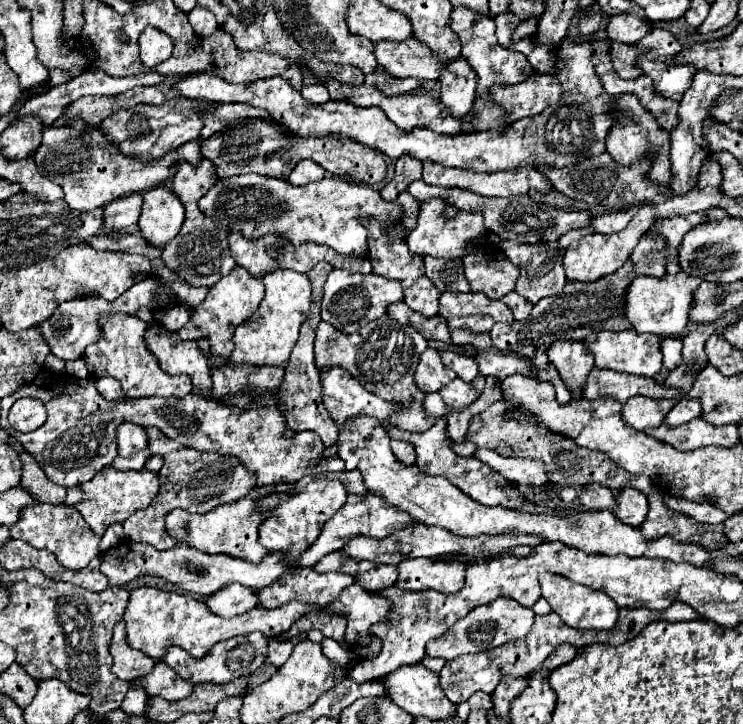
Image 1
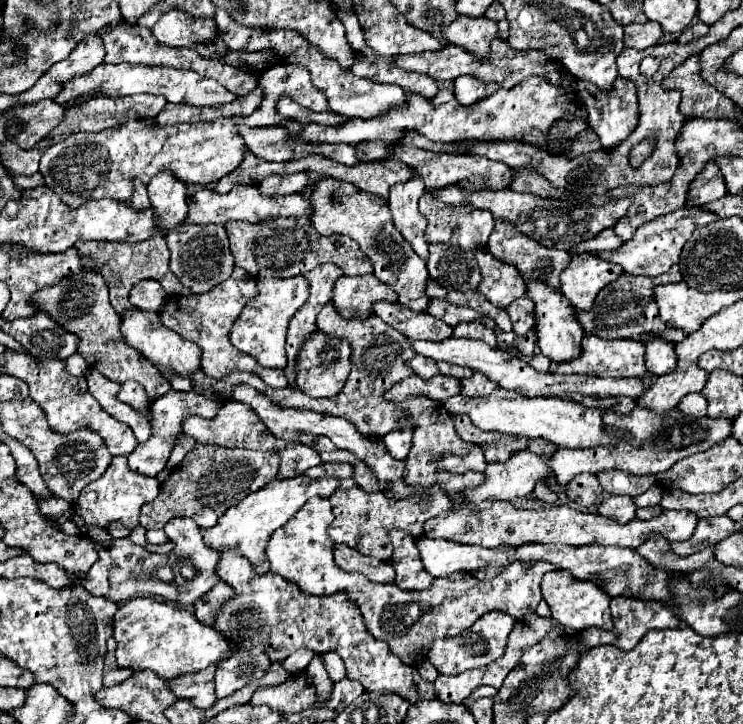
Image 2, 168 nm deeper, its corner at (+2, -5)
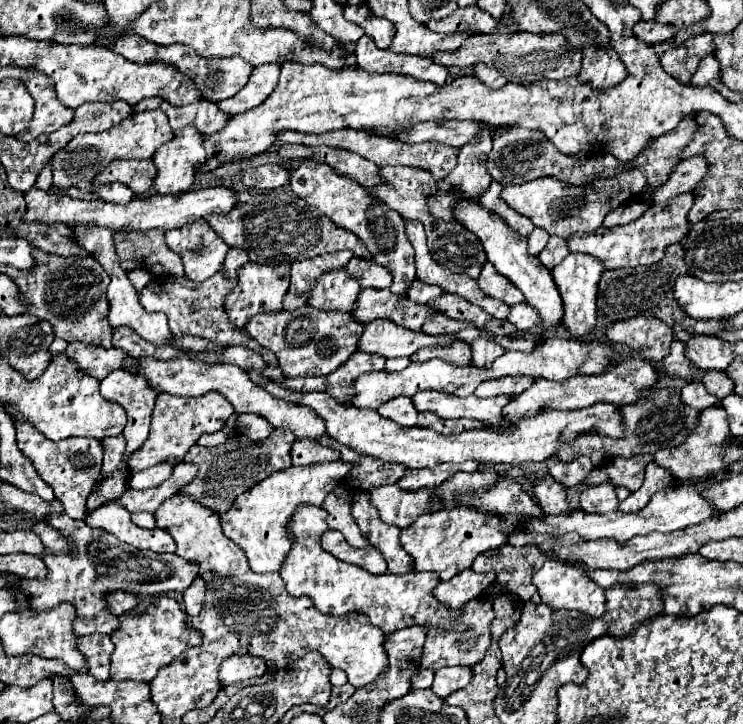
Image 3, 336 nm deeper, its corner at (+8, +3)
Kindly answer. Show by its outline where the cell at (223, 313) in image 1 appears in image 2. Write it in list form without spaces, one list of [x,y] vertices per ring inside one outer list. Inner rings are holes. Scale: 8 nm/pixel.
[[[234,268],[232,276],[228,280],[224,280],[222,284],[218,284],[216,288],[212,288],[206,294],[192,294],[192,296],[168,296],[166,304],[162,306],[160,320],[166,328],[178,332],[182,338],[198,344],[198,348],[202,350],[200,362],[202,362],[202,370],[206,372],[206,376],[212,378],[222,378],[228,376],[228,372],[254,372],[258,376],[262,376],[262,380],[272,386],[272,388],[286,388],[288,380],[286,374],[282,370],[274,370],[274,368],[262,368],[252,356],[246,356],[244,352],[236,350],[230,344],[230,328],[234,324],[234,320],[240,316],[242,308],[258,294],[256,288],[256,280],[244,270],[244,268]]]

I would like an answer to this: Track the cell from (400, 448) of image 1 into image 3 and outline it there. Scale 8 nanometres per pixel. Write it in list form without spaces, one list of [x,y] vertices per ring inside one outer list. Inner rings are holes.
[[[398,396],[388,400],[388,404],[382,404],[378,408],[378,414],[382,418],[392,418],[400,426],[414,426],[418,418],[418,410],[412,406],[412,400],[408,396]]]

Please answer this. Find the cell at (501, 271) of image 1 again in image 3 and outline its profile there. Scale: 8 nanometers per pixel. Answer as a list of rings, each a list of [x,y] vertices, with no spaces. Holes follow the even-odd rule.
[[[486,262],[486,264],[482,266],[482,272],[480,272],[480,276],[478,276],[478,288],[480,288],[486,296],[496,298],[496,300],[502,300],[502,302],[506,302],[508,306],[518,304],[518,302],[524,302],[522,292],[520,292],[508,278],[504,278],[502,274],[498,274],[496,268],[494,268],[490,262]]]

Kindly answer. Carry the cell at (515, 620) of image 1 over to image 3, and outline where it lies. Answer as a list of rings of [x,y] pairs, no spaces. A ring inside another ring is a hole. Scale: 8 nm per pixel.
[[[486,598],[472,600],[470,604],[466,604],[464,616],[450,630],[430,630],[426,634],[426,644],[424,644],[420,664],[434,672],[444,666],[474,666],[474,664],[478,664],[484,658],[488,646],[492,644],[490,626],[492,626],[494,618],[496,616],[494,616],[492,602],[488,602]]]

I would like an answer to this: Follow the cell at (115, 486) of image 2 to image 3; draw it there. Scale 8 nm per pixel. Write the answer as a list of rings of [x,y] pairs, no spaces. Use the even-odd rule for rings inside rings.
[[[112,436],[108,440],[100,440],[102,446],[104,446],[104,464],[102,464],[102,470],[100,470],[100,478],[94,486],[94,490],[102,484],[104,478],[108,478],[114,470],[118,470],[118,466],[122,464],[122,458],[124,458],[124,436]]]

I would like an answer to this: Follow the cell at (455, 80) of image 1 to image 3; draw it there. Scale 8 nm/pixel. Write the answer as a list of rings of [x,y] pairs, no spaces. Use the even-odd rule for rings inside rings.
[[[476,64],[472,76],[478,78],[478,80],[480,80],[482,84],[486,84],[488,88],[502,88],[502,86],[508,82],[502,74],[498,74],[494,68],[490,68],[490,66],[486,66],[486,64]]]

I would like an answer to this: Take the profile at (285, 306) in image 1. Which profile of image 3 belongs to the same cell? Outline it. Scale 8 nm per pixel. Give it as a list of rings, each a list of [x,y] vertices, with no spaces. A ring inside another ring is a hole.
[[[254,262],[244,264],[244,268],[240,268],[238,272],[240,284],[236,290],[232,290],[226,298],[224,298],[224,308],[226,314],[230,318],[230,322],[246,332],[246,324],[256,316],[256,314],[264,314],[264,312],[282,312],[282,300],[288,292],[290,286],[290,266],[280,264],[280,266],[260,266]]]

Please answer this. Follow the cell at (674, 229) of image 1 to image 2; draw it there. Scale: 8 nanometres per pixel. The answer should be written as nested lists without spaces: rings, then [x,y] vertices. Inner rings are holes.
[[[684,206],[676,212],[670,212],[666,216],[658,216],[654,222],[646,222],[642,224],[634,236],[626,242],[622,242],[620,248],[610,250],[610,252],[598,252],[596,256],[608,262],[614,262],[618,266],[622,266],[624,272],[628,274],[642,274],[642,276],[660,276],[664,272],[668,272],[668,268],[672,264],[678,262],[682,246],[686,244],[686,240],[692,236],[694,230],[710,224],[716,220],[716,214],[704,210],[704,208],[692,208],[692,206]]]

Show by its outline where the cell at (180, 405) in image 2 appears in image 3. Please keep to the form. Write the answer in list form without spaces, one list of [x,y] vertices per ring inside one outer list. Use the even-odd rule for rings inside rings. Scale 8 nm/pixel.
[[[160,392],[156,398],[156,408],[152,412],[152,426],[150,426],[150,436],[144,442],[142,448],[138,448],[130,458],[128,458],[128,468],[132,474],[150,468],[152,464],[158,464],[162,460],[170,460],[174,464],[182,462],[184,454],[192,444],[196,444],[198,436],[204,432],[218,432],[226,420],[234,414],[232,404],[220,394],[220,392],[206,392],[196,398],[184,398],[184,396],[172,396],[168,392]]]

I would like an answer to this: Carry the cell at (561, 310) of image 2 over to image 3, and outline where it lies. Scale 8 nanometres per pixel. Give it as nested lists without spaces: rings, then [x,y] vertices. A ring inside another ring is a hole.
[[[456,204],[456,216],[470,232],[474,232],[480,238],[484,252],[488,256],[488,262],[492,262],[494,268],[502,276],[506,276],[512,284],[516,284],[520,288],[520,292],[524,294],[526,302],[538,310],[542,328],[554,330],[556,326],[560,326],[562,318],[564,318],[564,304],[562,304],[560,292],[552,280],[550,270],[546,270],[536,256],[528,254],[528,240],[524,236],[516,234],[512,228],[508,228],[504,224],[504,220],[500,216],[484,210],[480,204]]]

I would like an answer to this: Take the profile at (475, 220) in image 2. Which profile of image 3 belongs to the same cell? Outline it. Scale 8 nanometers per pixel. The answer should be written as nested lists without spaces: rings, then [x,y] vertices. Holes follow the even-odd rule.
[[[484,126],[484,132],[480,132],[480,136],[476,136],[476,140],[468,142],[466,146],[460,148],[458,154],[458,166],[444,178],[438,182],[438,190],[428,196],[428,210],[432,216],[444,220],[444,222],[458,222],[454,216],[454,206],[458,204],[458,200],[472,200],[478,202],[480,196],[488,190],[492,176],[486,170],[486,158],[492,150],[492,136],[488,136],[488,126]]]

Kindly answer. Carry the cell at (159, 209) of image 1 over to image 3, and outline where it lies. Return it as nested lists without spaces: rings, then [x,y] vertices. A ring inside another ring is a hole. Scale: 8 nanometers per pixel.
[[[180,128],[174,132],[174,138],[160,146],[154,156],[154,166],[156,166],[156,176],[154,176],[154,190],[162,196],[180,196],[184,190],[190,190],[194,182],[194,166],[202,164],[206,160],[206,152],[202,146],[202,134],[196,132],[196,128]]]

